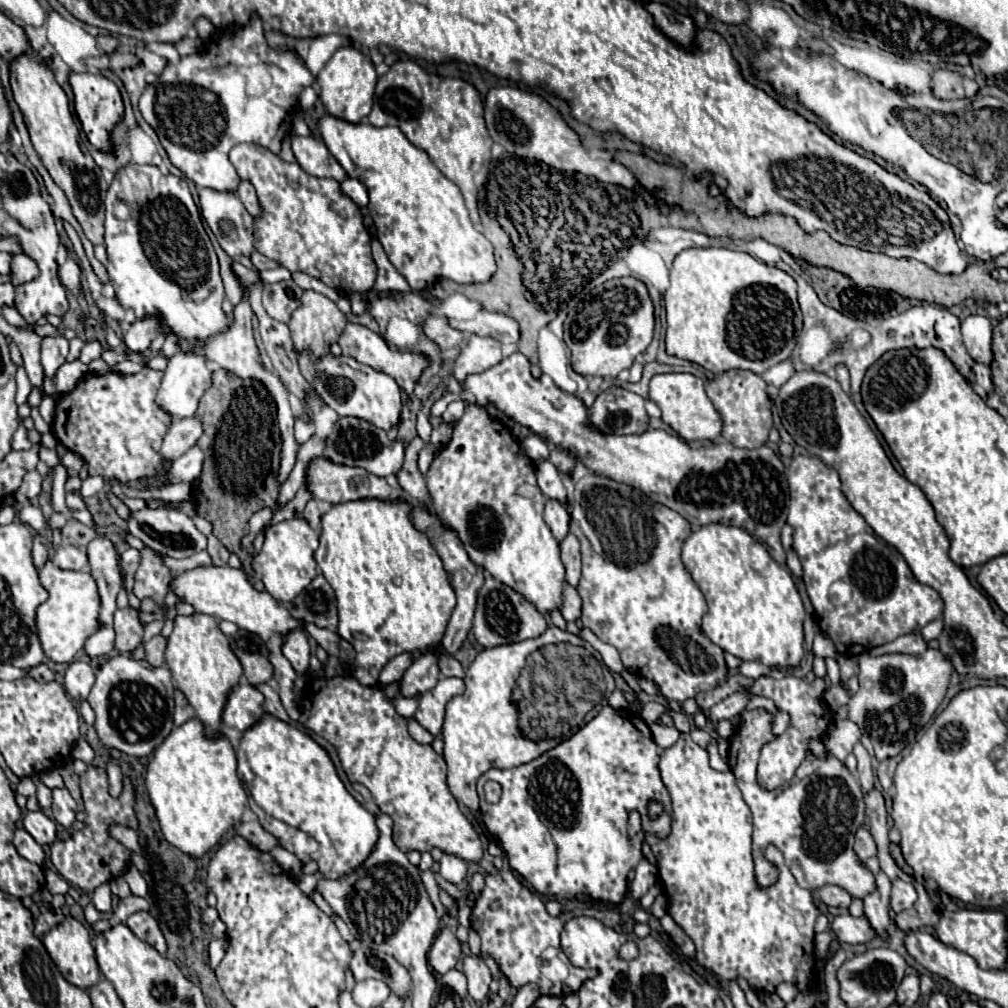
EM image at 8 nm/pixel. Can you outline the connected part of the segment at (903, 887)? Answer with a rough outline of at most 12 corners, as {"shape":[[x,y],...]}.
{"shape":[[892,881],[890,909],[900,913],[916,901],[916,889],[906,881]]}

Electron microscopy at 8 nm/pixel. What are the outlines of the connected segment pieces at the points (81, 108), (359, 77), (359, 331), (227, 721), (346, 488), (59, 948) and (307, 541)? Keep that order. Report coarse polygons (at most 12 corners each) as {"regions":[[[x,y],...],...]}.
{"regions":[[[70,73],[88,141],[112,149],[122,119],[118,87],[100,73]],[[340,47],[318,73],[330,115],[360,123],[372,109],[374,63]],[[346,325],[338,345],[414,391],[424,355],[390,349],[380,335]],[[238,683],[226,697],[222,723],[246,731],[262,717],[264,695]],[[312,459],[306,487],[314,499],[396,501],[402,493],[362,467]],[[76,919],[42,941],[64,979],[102,979],[90,935]],[[304,517],[264,531],[256,577],[290,603],[316,577],[318,535]]]}

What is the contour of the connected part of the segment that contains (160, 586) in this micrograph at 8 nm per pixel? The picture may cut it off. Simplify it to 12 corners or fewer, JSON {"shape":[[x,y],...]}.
{"shape":[[142,549],[134,595],[164,603],[172,573],[152,549]]}

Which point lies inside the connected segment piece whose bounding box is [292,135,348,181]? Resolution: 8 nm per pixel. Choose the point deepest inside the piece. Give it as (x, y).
(310, 152)

